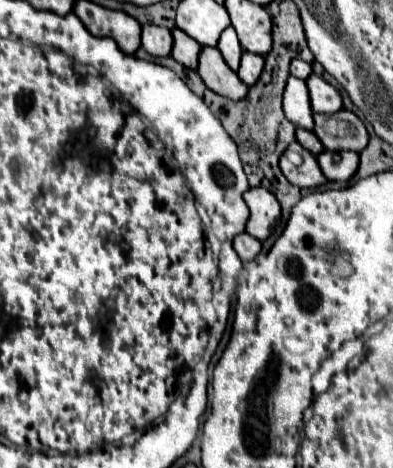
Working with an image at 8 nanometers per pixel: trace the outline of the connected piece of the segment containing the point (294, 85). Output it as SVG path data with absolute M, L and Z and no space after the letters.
M289 76L287 88L283 94L283 110L285 116L299 128L313 130L313 112L309 102L309 90L305 80Z

